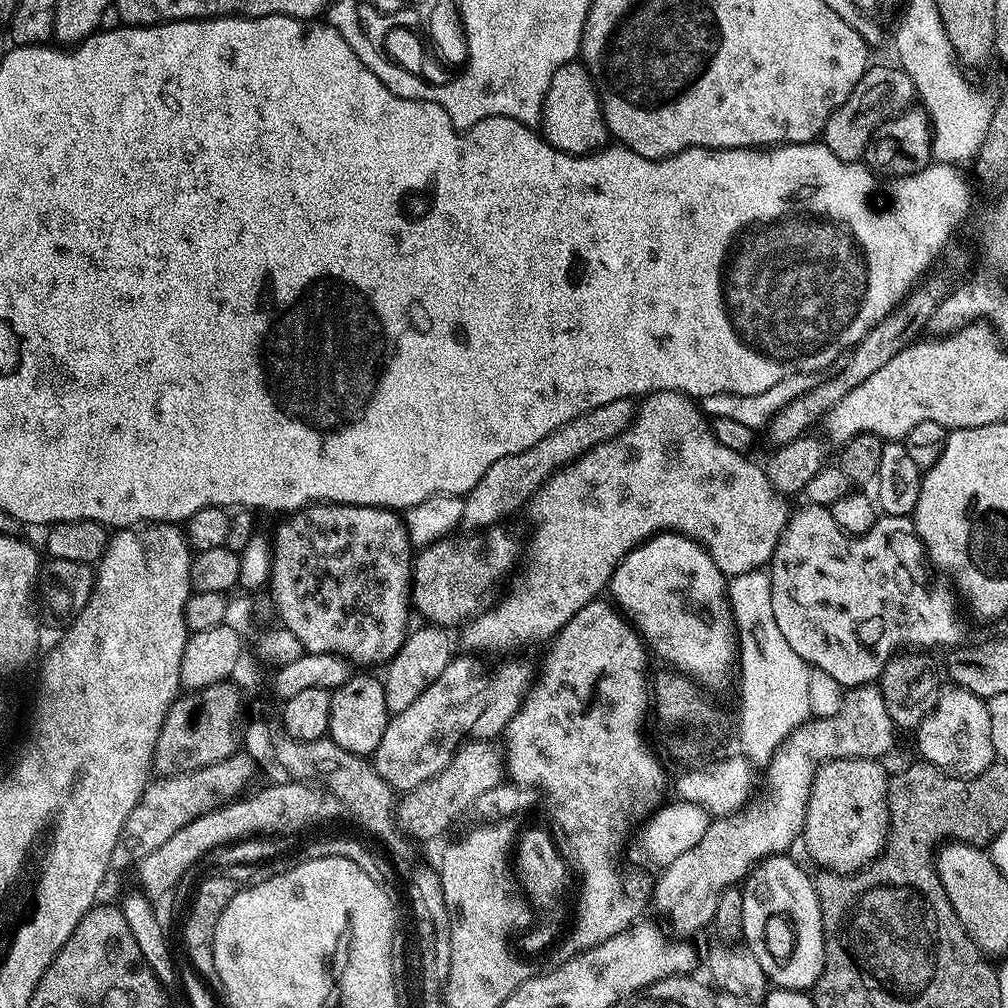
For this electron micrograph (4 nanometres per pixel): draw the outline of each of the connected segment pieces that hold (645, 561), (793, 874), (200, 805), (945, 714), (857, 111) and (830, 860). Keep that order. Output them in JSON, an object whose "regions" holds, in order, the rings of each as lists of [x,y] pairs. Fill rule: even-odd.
{"regions":[[[[671,530],[661,532],[628,552],[614,570],[610,585],[615,607],[630,621],[653,653],[670,660],[675,669],[699,681],[712,680],[728,667],[733,667],[738,656],[736,625],[726,591],[726,577],[718,570],[704,545],[691,536]]],[[[781,854],[761,860],[743,881],[742,940],[752,951],[754,958],[758,958],[758,966],[762,966],[762,970],[775,987],[808,990],[818,982],[824,969],[822,914],[813,877],[807,876],[790,857],[791,855]]],[[[239,752],[224,759],[222,763],[211,764],[190,774],[161,777],[151,781],[142,798],[135,804],[134,810],[126,818],[126,825],[123,826],[122,834],[119,835],[110,856],[109,869],[122,872],[134,864],[143,863],[148,854],[162,846],[182,826],[188,825],[204,812],[239,797],[251,780],[253,772],[253,760],[246,752]]],[[[954,686],[950,690],[941,691],[935,710],[915,731],[916,744],[927,763],[941,768],[950,776],[981,776],[997,759],[994,742],[990,738],[988,705],[963,688]]],[[[873,63],[862,74],[858,86],[854,86],[850,98],[846,98],[846,102],[838,106],[838,110],[834,110],[824,124],[822,143],[828,147],[830,154],[834,154],[834,158],[842,158],[842,162],[859,161],[867,153],[876,129],[882,127],[885,120],[892,120],[901,112],[909,111],[916,99],[914,82],[903,68]]],[[[842,758],[841,760],[825,760],[824,763],[816,769],[816,777],[812,779],[812,789],[810,790],[808,809],[806,810],[806,818],[804,819],[802,844],[808,847],[809,854],[820,863],[819,867],[821,869],[834,872],[858,872],[862,868],[867,868],[884,848],[884,844],[888,840],[888,782],[890,776],[889,773],[884,773],[884,768],[880,764],[883,763],[876,758],[870,760],[863,760],[862,758]]]]}

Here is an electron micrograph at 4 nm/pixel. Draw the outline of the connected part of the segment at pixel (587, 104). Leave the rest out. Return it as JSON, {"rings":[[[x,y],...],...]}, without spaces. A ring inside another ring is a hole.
{"rings":[[[583,63],[563,64],[554,70],[554,78],[550,78],[550,90],[544,103],[542,135],[549,144],[572,156],[599,152],[609,143],[610,131],[605,120],[600,89]]]}

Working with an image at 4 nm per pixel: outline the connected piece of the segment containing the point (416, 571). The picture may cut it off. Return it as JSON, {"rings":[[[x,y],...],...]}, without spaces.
{"rings":[[[489,526],[483,530],[468,530],[465,533],[465,536],[444,536],[438,542],[419,549],[414,556],[410,585],[411,603],[415,611],[417,608],[428,619],[425,621],[429,625],[439,626],[445,630],[452,630],[455,624],[463,626],[492,608],[501,595],[499,592],[504,579],[515,570],[516,559],[520,556],[520,548],[516,545],[515,538],[504,529],[504,526]]]}

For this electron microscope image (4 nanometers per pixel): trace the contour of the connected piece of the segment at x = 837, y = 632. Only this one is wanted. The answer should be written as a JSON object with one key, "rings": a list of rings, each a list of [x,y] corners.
{"rings":[[[805,503],[803,507],[798,509],[797,512],[795,509],[795,512],[789,517],[788,525],[783,535],[780,536],[780,542],[770,561],[774,619],[778,622],[778,630],[782,630],[786,642],[790,642],[790,646],[794,649],[794,654],[798,654],[798,658],[802,658],[815,671],[830,674],[830,678],[834,678],[834,682],[841,684],[845,690],[851,690],[853,688],[863,688],[879,681],[880,676],[884,673],[884,667],[901,650],[932,650],[928,648],[952,650],[964,640],[962,639],[964,628],[960,625],[960,616],[956,613],[956,600],[952,597],[951,590],[946,585],[939,584],[936,580],[932,580],[928,584],[929,565],[926,563],[924,544],[920,537],[916,535],[916,524],[912,521],[911,516],[881,515],[869,532],[861,536],[850,536],[847,532],[842,531],[838,522],[834,522],[831,507],[809,503]]]}

